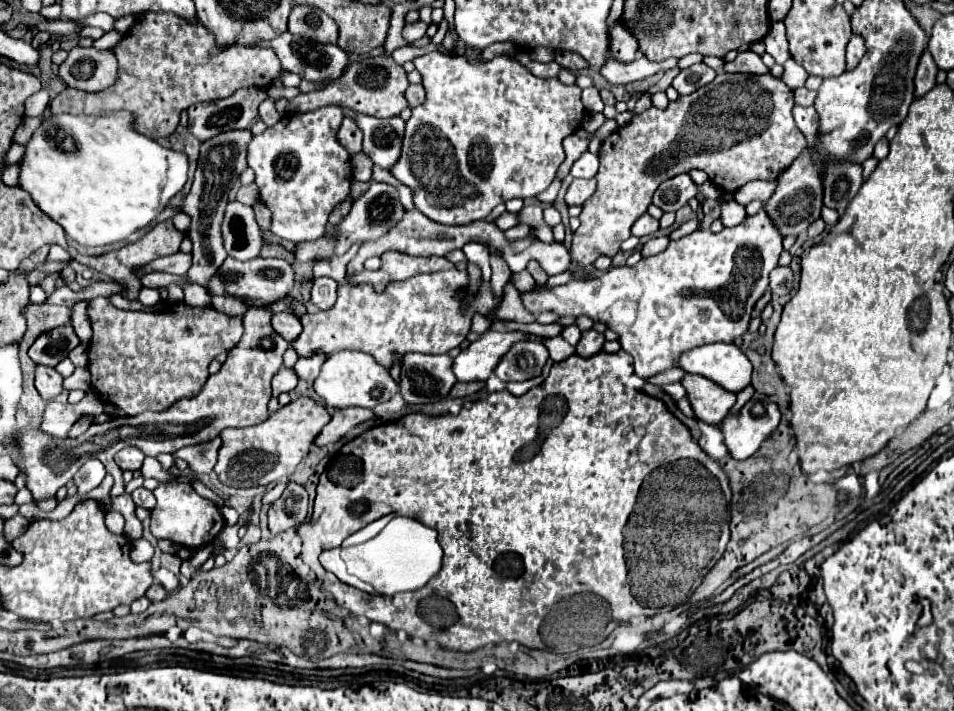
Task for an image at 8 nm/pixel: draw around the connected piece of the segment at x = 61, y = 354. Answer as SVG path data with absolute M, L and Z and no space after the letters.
M64 325L58 329L52 329L50 333L42 333L34 345L30 347L30 359L36 365L56 367L62 359L68 357L68 353L80 343L78 335L74 333L72 325Z

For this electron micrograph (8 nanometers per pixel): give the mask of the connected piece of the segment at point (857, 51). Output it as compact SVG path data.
M854 33L848 47L846 47L846 65L848 65L848 69L854 69L860 63L860 59L864 57L864 53L866 53L864 45L866 45L866 39L862 35Z

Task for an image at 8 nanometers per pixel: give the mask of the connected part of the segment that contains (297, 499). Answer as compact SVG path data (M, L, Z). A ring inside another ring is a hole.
M290 483L280 499L276 499L268 511L270 533L278 535L290 527L304 523L308 513L308 493L302 485Z

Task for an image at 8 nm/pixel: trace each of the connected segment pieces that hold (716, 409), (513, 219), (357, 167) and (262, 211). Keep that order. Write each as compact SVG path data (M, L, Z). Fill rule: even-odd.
M686 375L682 379L682 385L688 391L688 399L696 417L710 425L720 423L736 403L736 393L730 393L720 385L714 385L706 377Z
M505 211L494 221L494 224L502 231L506 231L519 223L518 213Z
M363 151L355 155L351 162L353 167L353 176L356 176L353 177L354 180L367 182L372 178L373 162Z
M258 201L258 203L254 205L254 213L256 213L258 225L260 225L262 229L268 229L268 227L270 227L270 211L268 211L268 207Z

